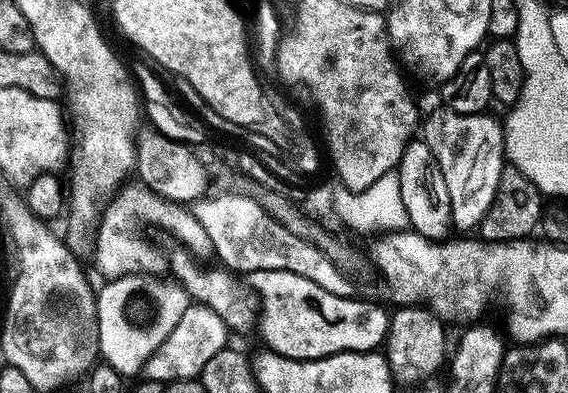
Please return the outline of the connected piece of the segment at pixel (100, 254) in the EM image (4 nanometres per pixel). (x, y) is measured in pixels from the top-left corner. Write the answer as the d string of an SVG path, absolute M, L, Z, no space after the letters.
M134 184L135 186L118 187L117 193L110 199L111 203L102 207L101 213L97 219L97 229L95 234L95 266L104 275L104 279L120 278L126 274L148 274L150 276L158 275L159 265L164 265L165 256L143 235L143 229L146 226L160 226L163 230L168 230L183 247L186 248L192 255L200 256L199 254L212 253L211 241L205 232L202 224L195 219L194 213L186 205L178 202L170 202L168 198L162 198L160 194L154 194L152 190L142 184Z

